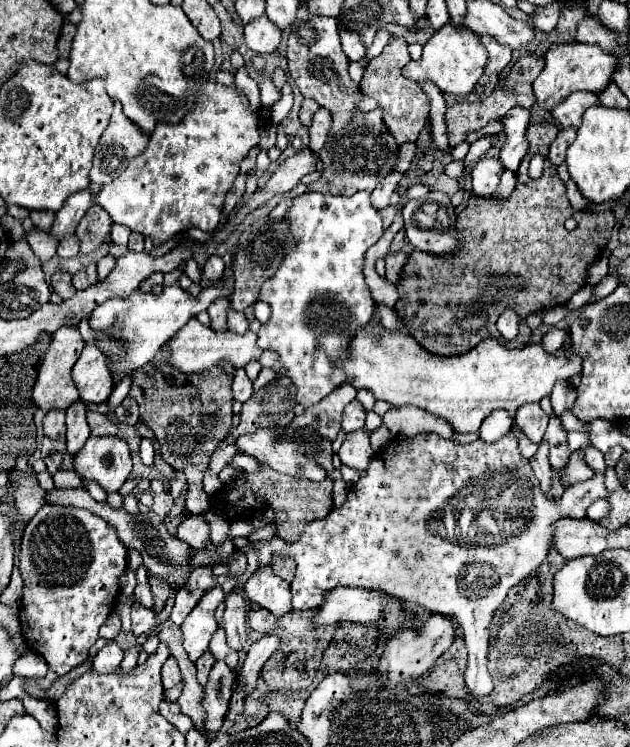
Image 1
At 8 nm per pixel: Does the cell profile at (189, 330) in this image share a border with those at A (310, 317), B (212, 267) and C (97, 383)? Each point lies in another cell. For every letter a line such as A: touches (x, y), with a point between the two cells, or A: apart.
A: touches (257, 343)
B: apart
C: apart

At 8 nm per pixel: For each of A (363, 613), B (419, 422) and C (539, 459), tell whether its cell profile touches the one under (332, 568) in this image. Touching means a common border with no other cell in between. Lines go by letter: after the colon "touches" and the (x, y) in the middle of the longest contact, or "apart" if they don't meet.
A: touches (354, 586)
B: touches (426, 432)
C: touches (536, 477)

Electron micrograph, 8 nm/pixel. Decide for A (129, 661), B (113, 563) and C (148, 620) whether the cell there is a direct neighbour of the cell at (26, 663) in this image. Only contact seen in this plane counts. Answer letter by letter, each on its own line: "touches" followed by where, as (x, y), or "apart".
A: apart
B: touches (41, 656)
C: apart

